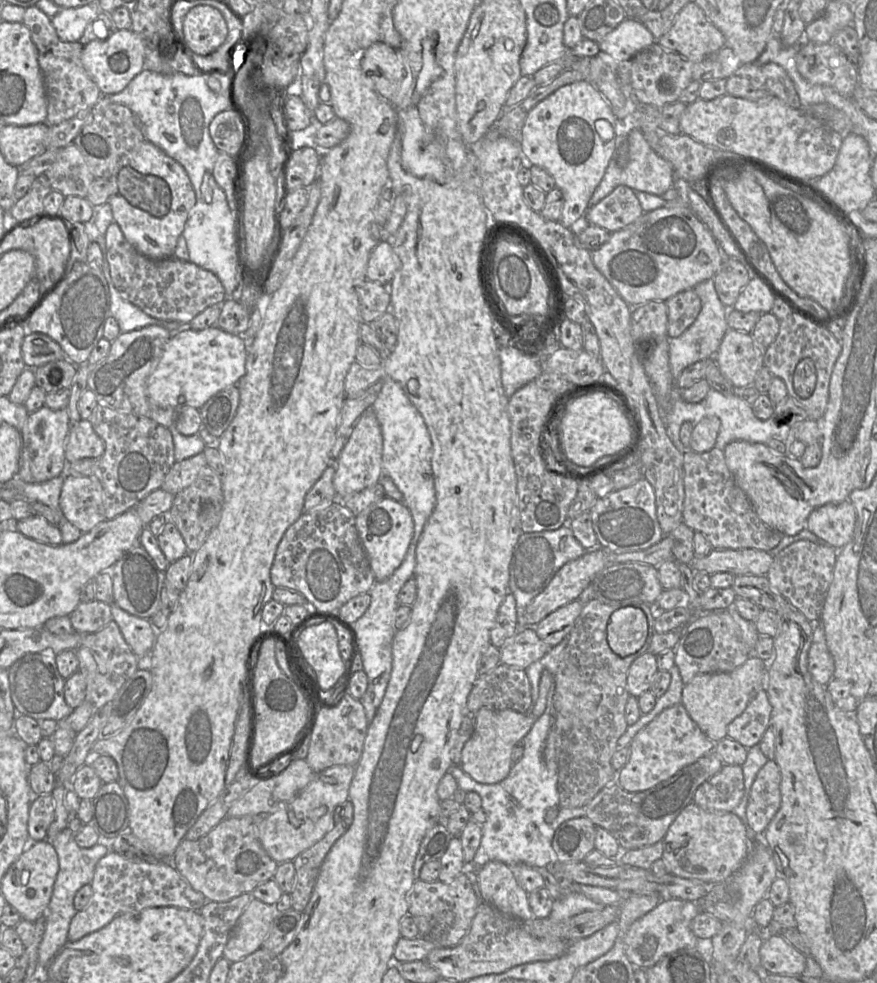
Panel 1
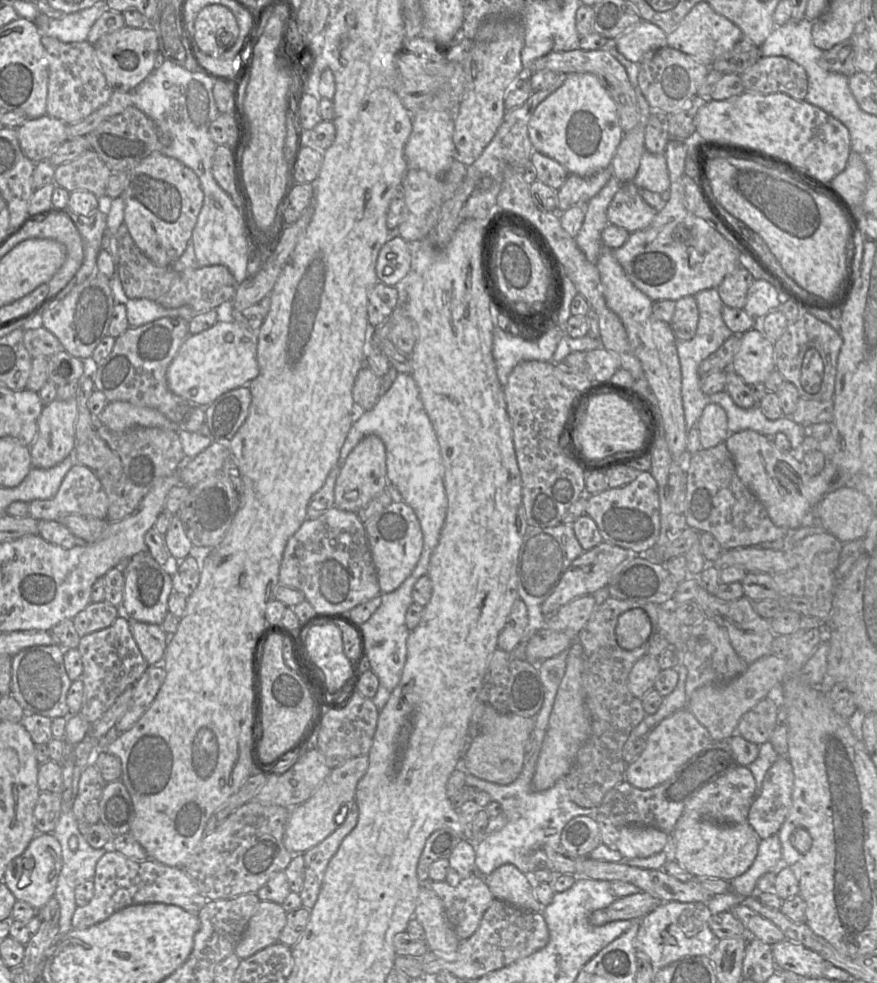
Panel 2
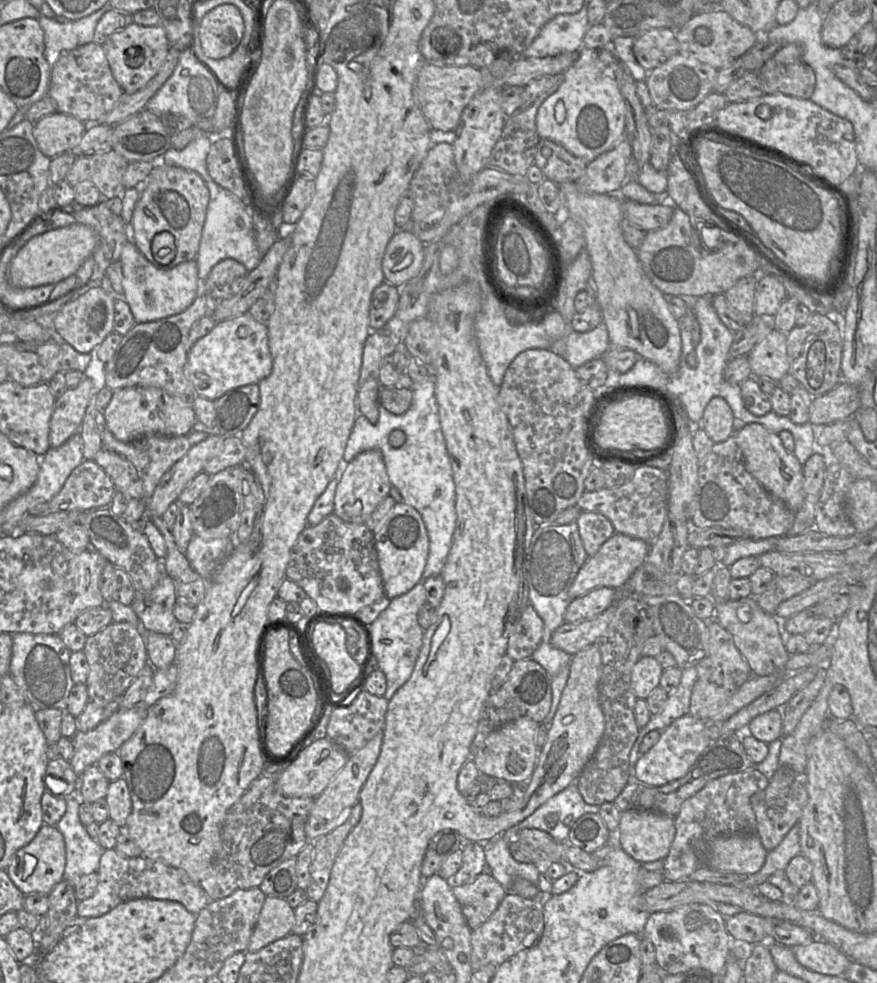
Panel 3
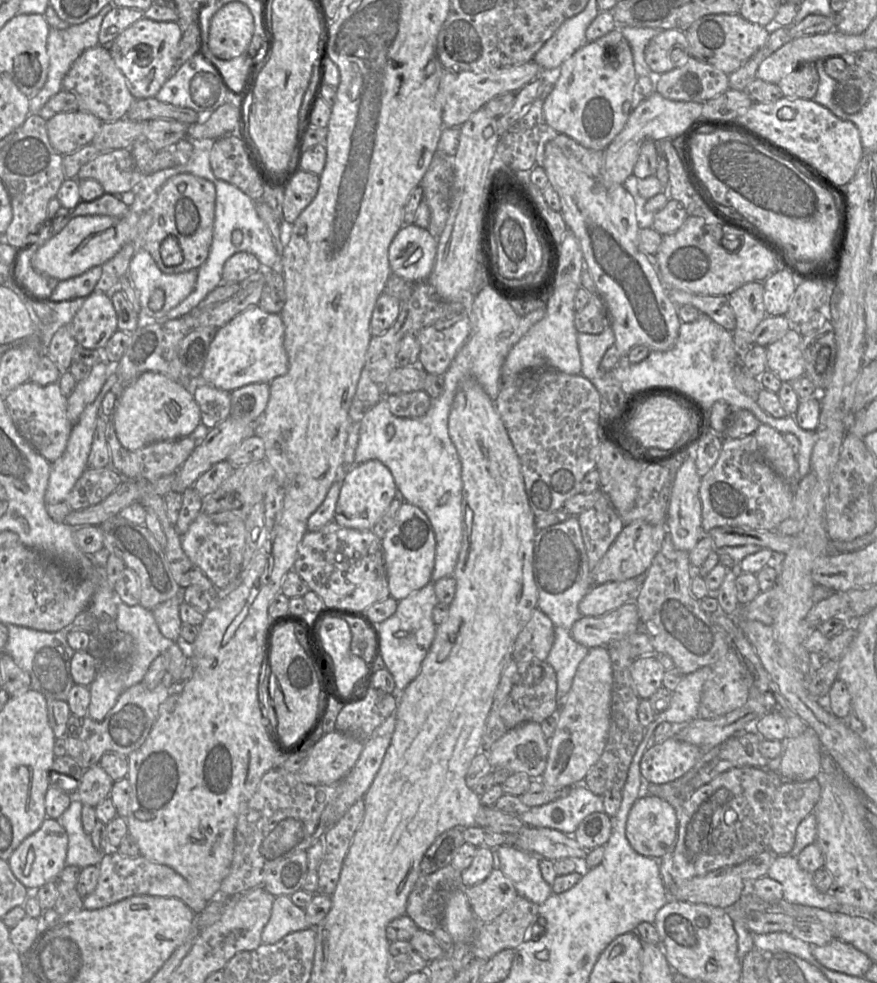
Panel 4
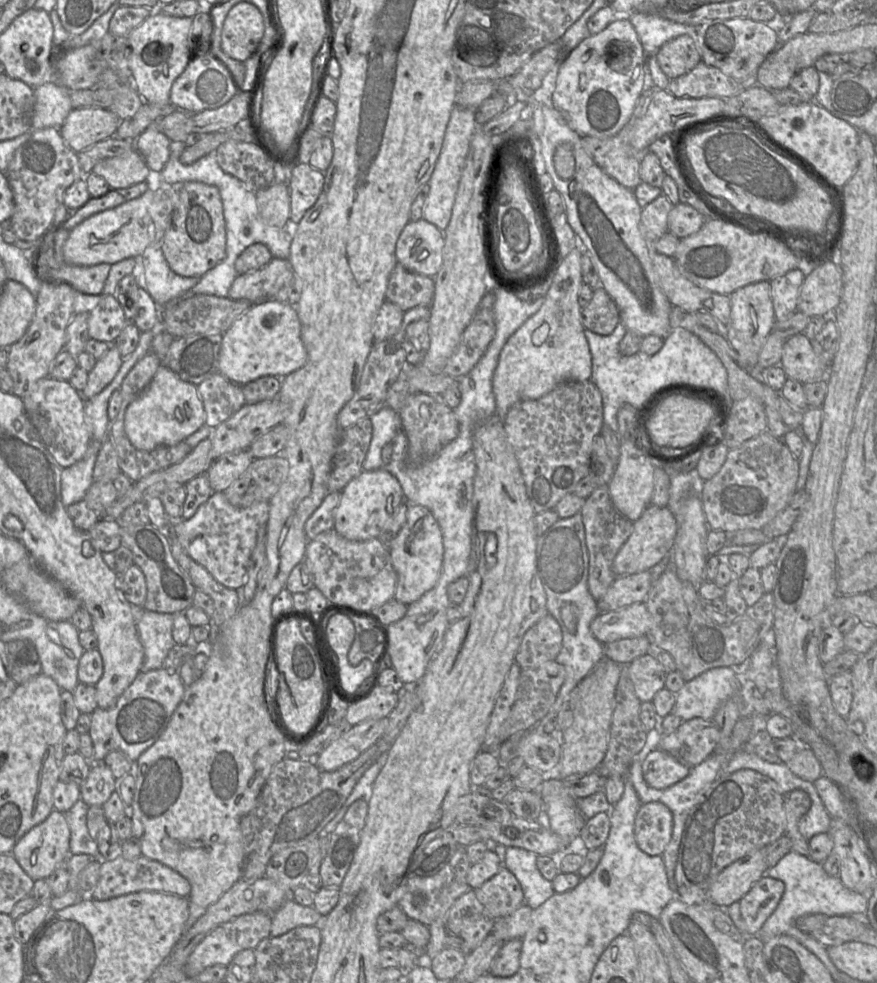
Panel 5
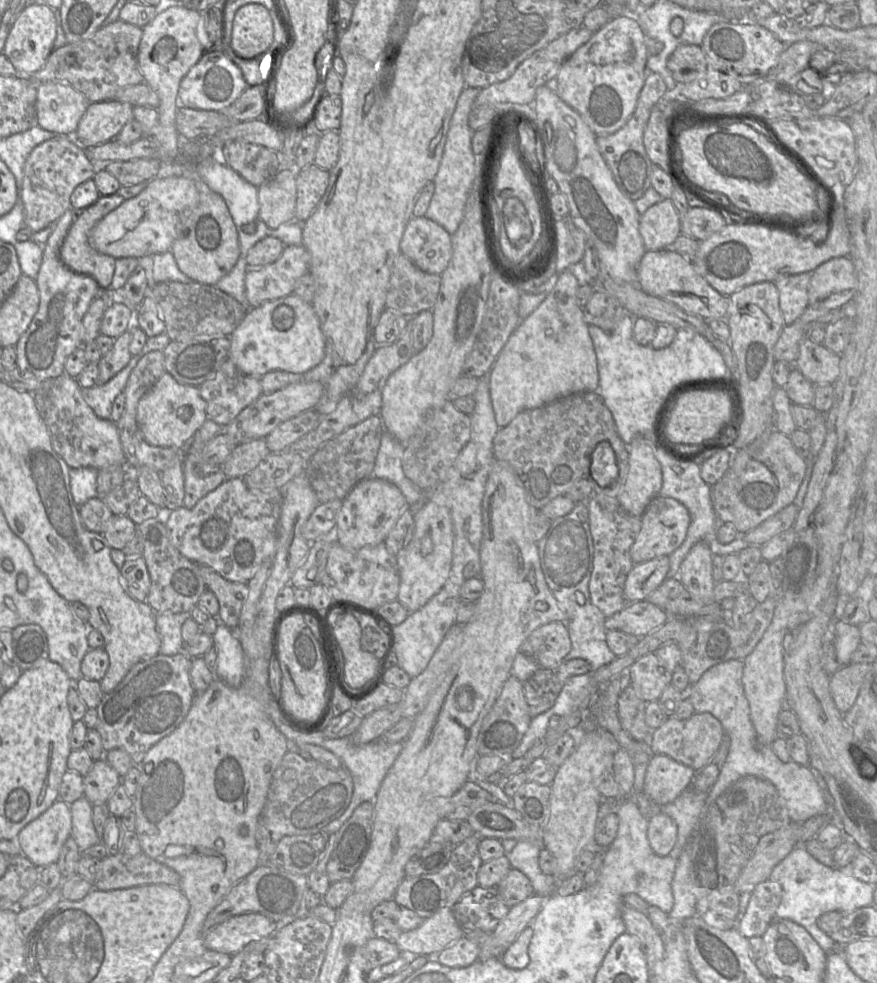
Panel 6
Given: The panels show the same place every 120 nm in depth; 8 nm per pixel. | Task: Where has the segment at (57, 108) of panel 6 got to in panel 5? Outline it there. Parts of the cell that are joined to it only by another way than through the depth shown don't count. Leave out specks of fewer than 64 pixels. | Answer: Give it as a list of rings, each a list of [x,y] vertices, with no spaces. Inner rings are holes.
[[[48,80],[34,91],[32,129],[59,128],[72,109],[70,90],[60,82]]]

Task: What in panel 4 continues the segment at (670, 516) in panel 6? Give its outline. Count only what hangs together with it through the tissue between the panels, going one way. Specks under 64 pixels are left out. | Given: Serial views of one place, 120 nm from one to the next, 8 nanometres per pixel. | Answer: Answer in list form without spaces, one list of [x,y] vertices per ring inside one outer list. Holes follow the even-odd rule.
[[[642,520],[626,524],[602,559],[590,571],[592,584],[625,581],[646,573],[653,558],[660,551],[667,532],[665,524],[650,524]]]

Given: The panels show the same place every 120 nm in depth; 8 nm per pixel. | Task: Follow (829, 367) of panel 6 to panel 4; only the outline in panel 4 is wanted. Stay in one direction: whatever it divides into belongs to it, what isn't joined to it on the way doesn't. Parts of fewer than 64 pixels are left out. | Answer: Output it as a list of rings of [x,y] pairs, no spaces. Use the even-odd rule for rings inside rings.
[[[797,327],[790,328],[779,340],[767,346],[767,370],[782,382],[790,382],[805,375],[805,361],[801,350],[802,335]]]

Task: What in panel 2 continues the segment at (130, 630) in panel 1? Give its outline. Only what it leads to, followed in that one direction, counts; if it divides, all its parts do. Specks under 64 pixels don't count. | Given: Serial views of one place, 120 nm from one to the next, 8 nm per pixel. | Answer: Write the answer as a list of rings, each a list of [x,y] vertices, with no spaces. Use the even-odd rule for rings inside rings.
[[[129,619],[130,630],[141,654],[148,664],[154,666],[163,662],[170,636],[161,625]]]

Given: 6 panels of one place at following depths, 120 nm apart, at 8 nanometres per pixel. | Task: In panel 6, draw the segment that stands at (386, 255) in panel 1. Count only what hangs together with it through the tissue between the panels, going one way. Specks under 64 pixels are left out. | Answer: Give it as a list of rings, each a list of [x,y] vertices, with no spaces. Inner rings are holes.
[[[412,217],[402,236],[400,251],[418,268],[441,275],[452,258],[451,235],[426,217]]]

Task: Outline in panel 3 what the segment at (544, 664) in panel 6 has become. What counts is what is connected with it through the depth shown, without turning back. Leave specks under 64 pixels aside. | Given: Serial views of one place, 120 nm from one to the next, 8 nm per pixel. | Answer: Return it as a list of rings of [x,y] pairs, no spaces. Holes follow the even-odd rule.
[[[529,604],[512,630],[506,653],[514,661],[530,659],[543,639],[544,625],[534,607]]]

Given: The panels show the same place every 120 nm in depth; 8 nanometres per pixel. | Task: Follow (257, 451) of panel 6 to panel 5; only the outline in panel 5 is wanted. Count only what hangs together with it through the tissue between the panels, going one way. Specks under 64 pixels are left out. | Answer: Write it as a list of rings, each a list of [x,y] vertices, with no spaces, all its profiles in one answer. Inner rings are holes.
[[[248,450],[228,453],[214,460],[205,473],[213,491],[223,492],[246,471],[253,460]]]

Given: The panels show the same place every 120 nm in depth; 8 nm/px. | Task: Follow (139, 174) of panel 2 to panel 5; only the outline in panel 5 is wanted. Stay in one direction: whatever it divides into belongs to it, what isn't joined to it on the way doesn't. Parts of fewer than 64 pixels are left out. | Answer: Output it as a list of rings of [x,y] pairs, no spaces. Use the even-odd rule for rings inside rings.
[[[202,182],[164,186],[170,191],[172,212],[160,248],[174,273],[200,278],[226,257],[226,224],[219,190]]]

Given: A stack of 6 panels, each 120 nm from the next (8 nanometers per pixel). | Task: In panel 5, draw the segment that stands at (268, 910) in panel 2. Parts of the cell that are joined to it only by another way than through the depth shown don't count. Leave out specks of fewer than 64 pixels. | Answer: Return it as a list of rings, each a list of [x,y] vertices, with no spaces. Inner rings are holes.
[[[288,898],[272,914],[270,936],[277,937],[299,926],[320,925],[323,916],[313,906],[303,906]]]

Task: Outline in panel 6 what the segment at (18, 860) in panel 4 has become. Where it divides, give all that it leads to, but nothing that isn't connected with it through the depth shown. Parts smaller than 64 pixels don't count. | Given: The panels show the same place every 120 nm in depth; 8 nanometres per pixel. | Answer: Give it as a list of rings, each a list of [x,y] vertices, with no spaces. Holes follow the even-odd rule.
[[[61,799],[54,802],[36,819],[29,822],[19,832],[17,840],[23,854],[39,869],[56,863],[60,852],[72,833],[72,815],[70,805]]]

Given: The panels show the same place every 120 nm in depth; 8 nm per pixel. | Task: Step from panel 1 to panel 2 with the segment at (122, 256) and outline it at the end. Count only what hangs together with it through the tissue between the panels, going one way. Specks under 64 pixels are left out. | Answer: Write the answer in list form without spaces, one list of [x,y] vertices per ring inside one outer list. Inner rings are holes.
[[[125,224],[113,236],[113,246],[118,255],[117,273],[130,299],[146,298],[166,308],[190,306],[199,313],[212,310],[224,302],[231,302],[236,292],[238,283],[224,265],[197,267],[182,272],[156,265],[137,247]]]

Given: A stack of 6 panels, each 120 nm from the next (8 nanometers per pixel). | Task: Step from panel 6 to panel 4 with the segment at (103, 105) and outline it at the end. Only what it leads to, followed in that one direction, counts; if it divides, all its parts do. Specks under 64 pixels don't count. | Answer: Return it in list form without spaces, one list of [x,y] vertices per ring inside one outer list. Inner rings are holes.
[[[82,111],[61,112],[46,120],[52,147],[61,155],[71,154],[90,144],[104,122]]]

